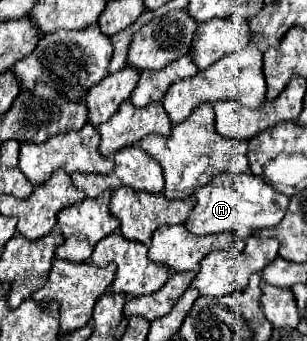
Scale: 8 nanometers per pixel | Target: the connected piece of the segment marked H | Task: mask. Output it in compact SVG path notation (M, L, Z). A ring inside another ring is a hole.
M252 173L216 175L212 183L198 187L194 197L196 197L196 205L190 213L190 219L186 221L186 229L194 235L234 231L236 235L242 235L242 239L246 239L252 231L278 225L288 209L286 195L278 195L278 191L270 187L270 183L266 183L264 179L258 179Z

